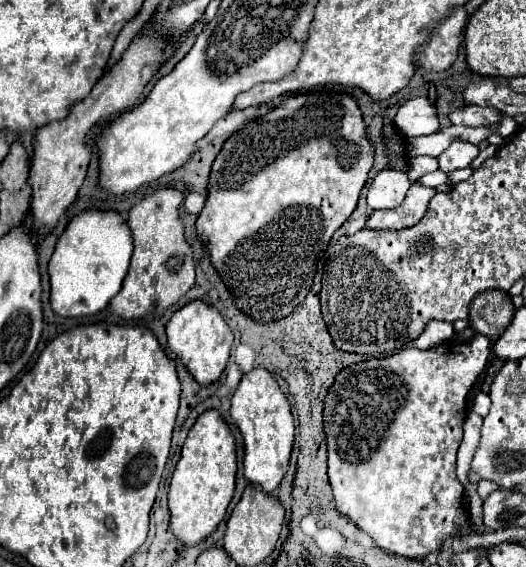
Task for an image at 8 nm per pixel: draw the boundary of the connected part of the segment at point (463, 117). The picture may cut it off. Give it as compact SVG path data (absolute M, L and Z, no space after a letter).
M459 105L449 113L449 121L453 125L467 125L467 127L481 127L499 121L499 111L493 107L479 107L479 105Z

